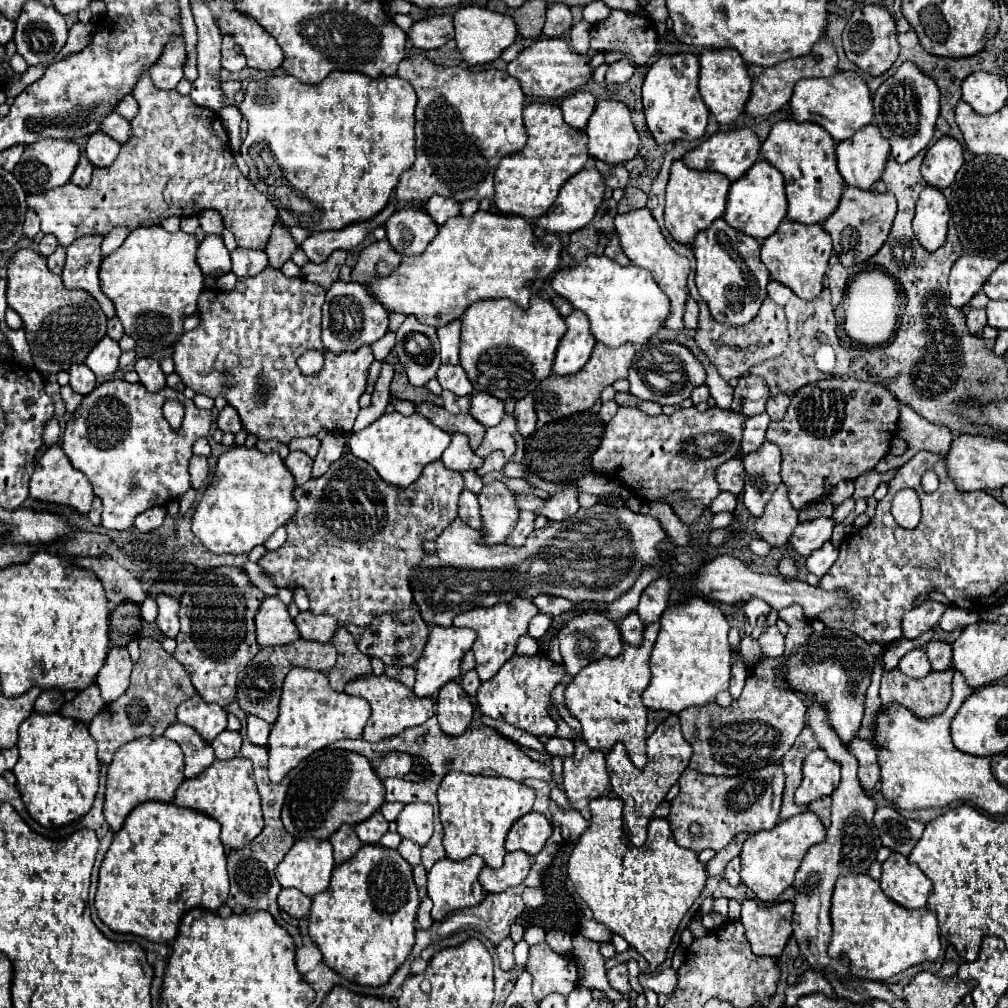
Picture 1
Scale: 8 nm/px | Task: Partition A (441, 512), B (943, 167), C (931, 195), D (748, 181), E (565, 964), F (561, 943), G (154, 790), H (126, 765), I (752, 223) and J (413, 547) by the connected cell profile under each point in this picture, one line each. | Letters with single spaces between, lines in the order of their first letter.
A J
B
C
D I
E
F
G H

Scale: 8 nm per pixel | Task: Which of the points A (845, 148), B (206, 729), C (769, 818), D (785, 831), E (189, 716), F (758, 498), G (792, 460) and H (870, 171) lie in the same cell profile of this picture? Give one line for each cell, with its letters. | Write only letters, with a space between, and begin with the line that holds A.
A H
B E
C
D
F
G

